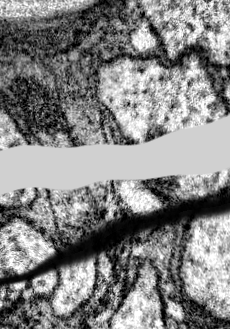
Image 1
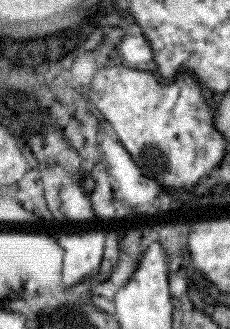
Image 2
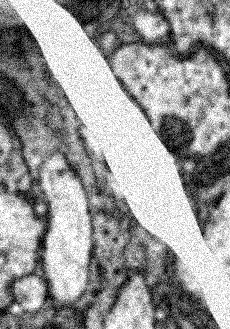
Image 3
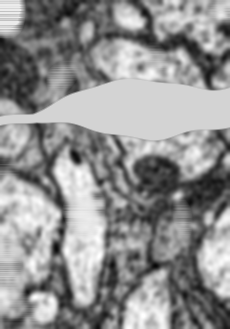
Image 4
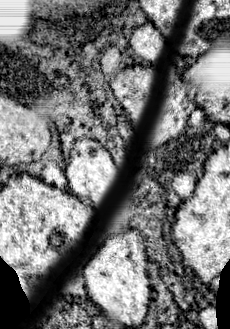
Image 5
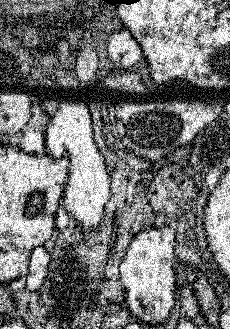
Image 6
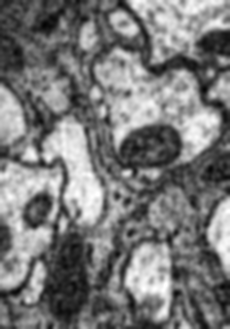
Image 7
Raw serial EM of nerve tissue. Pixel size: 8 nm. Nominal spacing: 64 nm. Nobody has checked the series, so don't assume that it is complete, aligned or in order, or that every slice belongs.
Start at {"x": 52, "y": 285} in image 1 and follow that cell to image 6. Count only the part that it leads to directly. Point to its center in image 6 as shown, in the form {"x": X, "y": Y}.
{"x": 41, "y": 258}

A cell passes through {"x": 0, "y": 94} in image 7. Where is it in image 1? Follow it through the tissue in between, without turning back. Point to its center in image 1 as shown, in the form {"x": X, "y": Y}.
{"x": 2, "y": 139}

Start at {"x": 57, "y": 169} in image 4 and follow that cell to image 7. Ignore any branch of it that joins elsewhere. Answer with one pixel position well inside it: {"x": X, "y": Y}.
{"x": 84, "y": 195}

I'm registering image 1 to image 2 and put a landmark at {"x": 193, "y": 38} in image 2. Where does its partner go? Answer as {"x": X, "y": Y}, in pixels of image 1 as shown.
{"x": 195, "y": 13}

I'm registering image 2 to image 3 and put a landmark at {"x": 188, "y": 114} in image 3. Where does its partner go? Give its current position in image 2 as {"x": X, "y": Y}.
{"x": 167, "y": 143}

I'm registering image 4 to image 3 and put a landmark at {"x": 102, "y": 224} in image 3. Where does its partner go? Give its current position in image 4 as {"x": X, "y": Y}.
{"x": 120, "y": 228}

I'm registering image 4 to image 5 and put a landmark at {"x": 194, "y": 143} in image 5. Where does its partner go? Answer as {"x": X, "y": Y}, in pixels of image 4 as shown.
{"x": 226, "y": 179}

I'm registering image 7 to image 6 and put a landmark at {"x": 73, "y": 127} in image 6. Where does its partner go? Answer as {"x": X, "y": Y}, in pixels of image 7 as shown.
{"x": 72, "y": 151}

